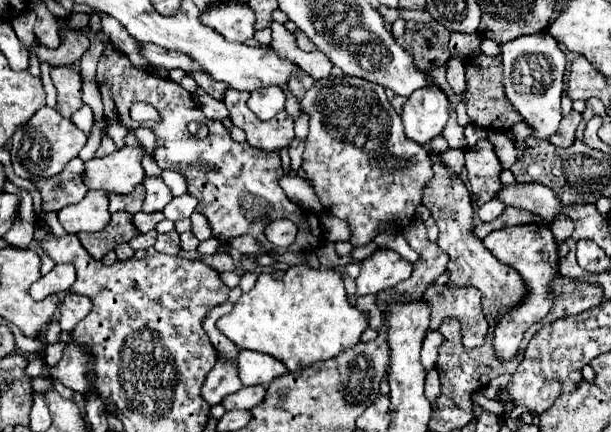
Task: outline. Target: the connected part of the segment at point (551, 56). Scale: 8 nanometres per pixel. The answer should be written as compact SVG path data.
M537 32L529 36L519 36L511 42L499 46L503 54L503 86L505 98L513 108L525 118L525 122L535 130L535 138L545 140L561 122L561 96L565 92L565 52L557 46L557 40L547 32Z

